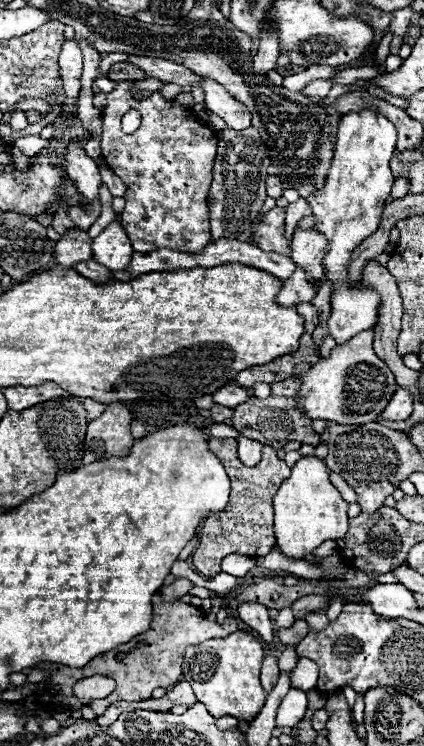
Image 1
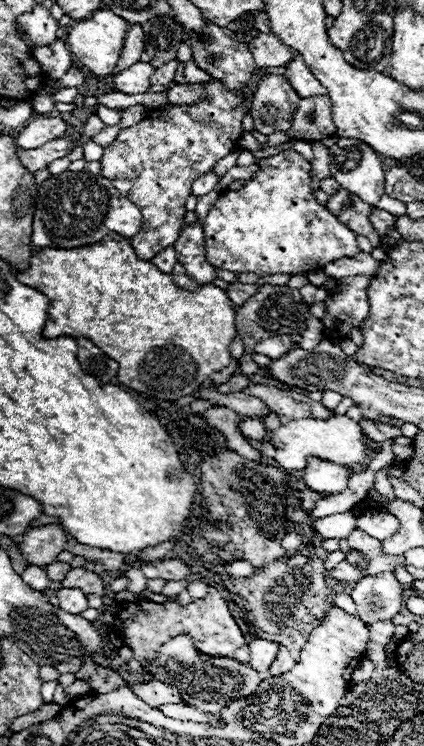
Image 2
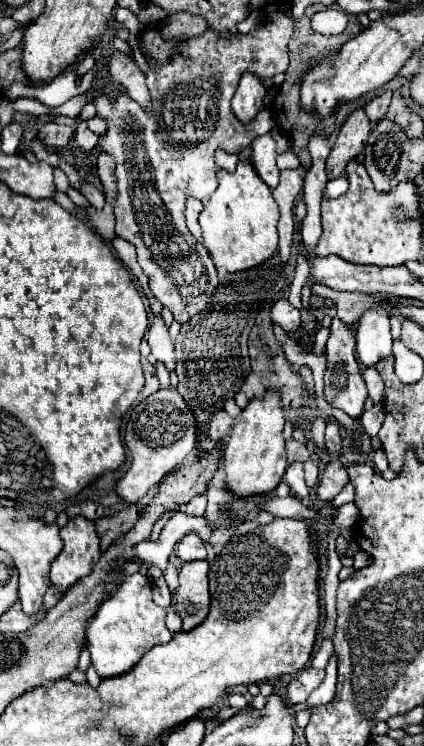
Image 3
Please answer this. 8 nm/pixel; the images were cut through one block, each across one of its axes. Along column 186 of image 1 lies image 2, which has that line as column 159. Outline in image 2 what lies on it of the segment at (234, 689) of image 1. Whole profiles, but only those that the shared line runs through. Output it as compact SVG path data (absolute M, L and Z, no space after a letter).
M178 634L170 638L156 658L150 662L150 670L142 676L144 682L166 682L180 690L182 698L188 706L194 706L206 714L218 714L224 706L228 706L234 700L242 700L256 692L258 684L262 682L260 674L250 668L248 664L242 664L234 658L222 658L222 656L204 656L196 650L194 640L188 634Z

